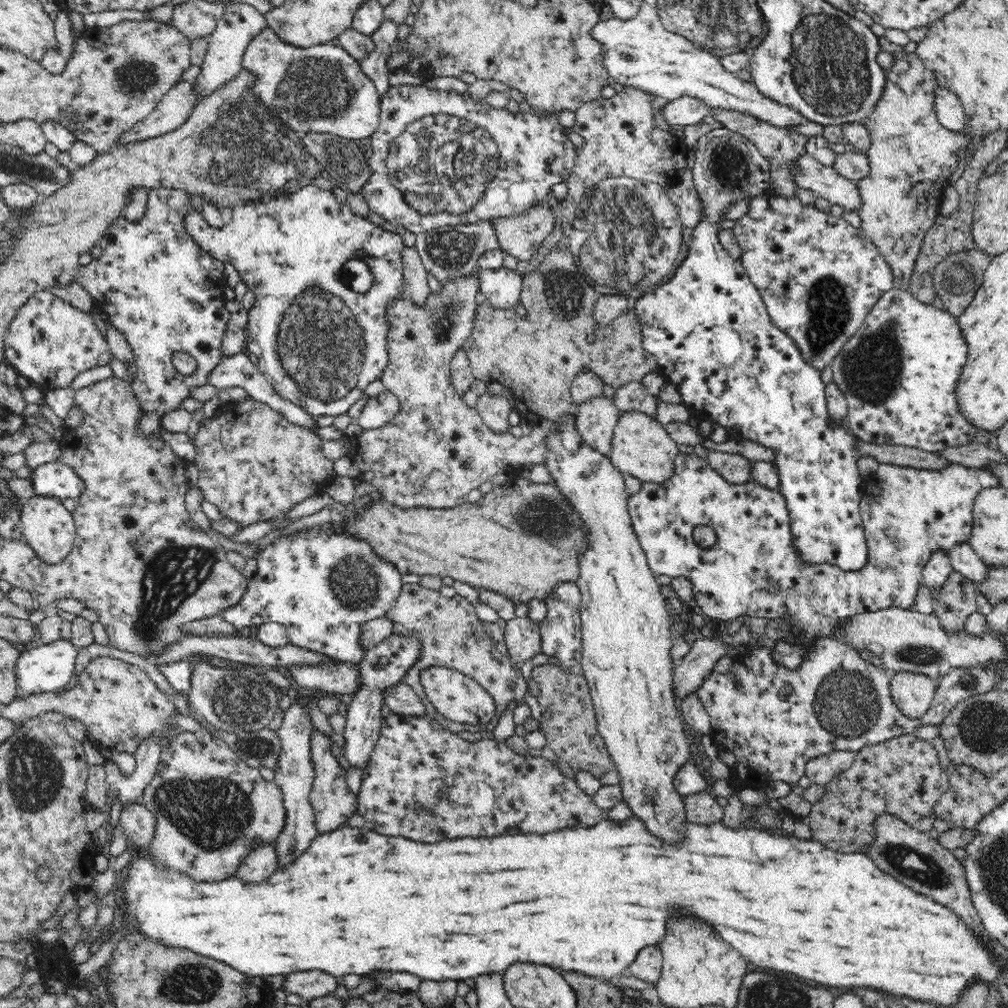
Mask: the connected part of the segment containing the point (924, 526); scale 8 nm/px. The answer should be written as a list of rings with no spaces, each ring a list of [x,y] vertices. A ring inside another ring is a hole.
[[[679,454],[675,458],[675,471],[668,481],[656,484],[654,482],[644,483],[638,492],[629,495],[628,512],[630,513],[630,521],[632,521],[633,529],[640,541],[641,547],[645,552],[647,563],[650,565],[652,572],[659,576],[663,574],[671,579],[684,577],[692,583],[693,597],[696,604],[701,608],[702,612],[710,619],[715,618],[728,624],[738,616],[763,617],[764,619],[778,619],[786,623],[788,634],[778,640],[773,649],[772,659],[783,668],[794,671],[800,670],[802,664],[806,662],[808,654],[812,654],[812,648],[816,646],[815,642],[822,637],[832,637],[833,639],[843,640],[843,626],[849,621],[850,617],[876,612],[879,610],[889,609],[892,607],[908,609],[908,606],[914,604],[914,596],[918,592],[920,582],[923,580],[923,568],[926,562],[930,560],[933,552],[936,550],[945,550],[948,552],[952,546],[958,542],[969,540],[973,526],[973,504],[977,494],[984,489],[992,487],[1000,487],[1001,482],[997,474],[993,473],[991,467],[968,468],[958,464],[950,464],[942,470],[917,469],[909,466],[900,466],[894,464],[880,463],[878,468],[865,477],[865,481],[861,486],[861,513],[864,525],[864,536],[866,537],[866,546],[868,547],[868,558],[866,564],[860,570],[842,570],[839,566],[834,566],[829,562],[806,562],[799,557],[797,546],[795,545],[795,537],[791,531],[791,520],[789,510],[787,509],[784,497],[778,488],[772,490],[750,480],[744,484],[734,484],[726,481],[717,470],[712,469],[707,459],[698,457],[696,454]],[[696,526],[710,526],[713,528],[717,536],[716,543],[711,547],[700,547],[692,537]]]

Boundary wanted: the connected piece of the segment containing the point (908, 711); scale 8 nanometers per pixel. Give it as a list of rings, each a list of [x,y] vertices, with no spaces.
[[[903,671],[891,675],[891,697],[901,714],[910,719],[920,720],[930,710],[937,686],[924,674]]]

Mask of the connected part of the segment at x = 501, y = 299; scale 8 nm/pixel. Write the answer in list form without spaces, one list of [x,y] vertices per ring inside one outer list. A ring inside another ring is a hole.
[[[504,266],[496,269],[477,269],[481,299],[495,308],[515,309],[521,318],[528,318],[528,311],[521,305],[520,292],[523,276],[518,270]]]

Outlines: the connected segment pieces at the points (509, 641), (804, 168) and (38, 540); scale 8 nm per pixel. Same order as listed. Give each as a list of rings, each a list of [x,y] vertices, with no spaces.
[[[516,617],[507,621],[503,634],[511,666],[521,672],[523,665],[542,654],[539,621],[528,617]]]
[[[812,155],[801,156],[796,162],[796,185],[825,198],[830,204],[843,206],[845,211],[862,208],[862,195],[857,182],[838,174],[833,167],[820,164]]]
[[[36,494],[23,501],[20,513],[22,543],[32,547],[32,550],[44,563],[48,563],[48,565],[62,564],[74,546],[76,532],[73,513],[60,503],[60,499],[41,497]]]

